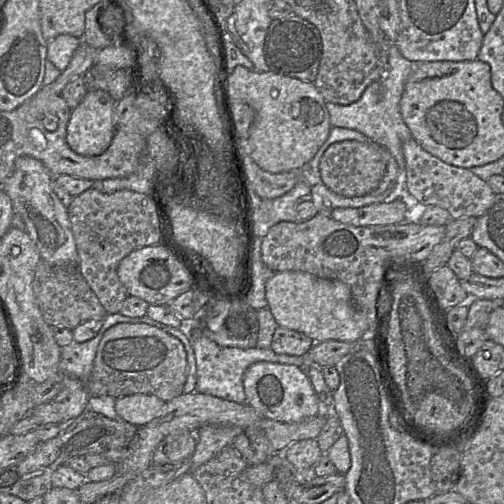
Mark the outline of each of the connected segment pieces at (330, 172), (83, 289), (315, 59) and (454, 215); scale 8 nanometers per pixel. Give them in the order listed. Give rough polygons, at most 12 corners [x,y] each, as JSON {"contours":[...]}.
{"contours":[[[372,141],[331,144],[323,183],[359,197],[382,180],[389,151]],[[41,259],[32,288],[51,327],[107,315],[77,264]],[[295,14],[272,19],[270,71],[313,83],[322,40]],[[403,144],[409,198],[452,219],[498,201],[469,168]]]}

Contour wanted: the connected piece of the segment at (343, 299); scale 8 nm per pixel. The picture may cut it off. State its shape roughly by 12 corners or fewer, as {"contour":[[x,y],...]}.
{"contour":[[275,272],[265,296],[279,326],[314,340],[370,337],[350,288]]}

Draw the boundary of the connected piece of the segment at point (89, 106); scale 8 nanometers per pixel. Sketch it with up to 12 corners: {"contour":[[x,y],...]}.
{"contour":[[87,91],[66,129],[70,148],[104,153],[115,134],[116,102]]}

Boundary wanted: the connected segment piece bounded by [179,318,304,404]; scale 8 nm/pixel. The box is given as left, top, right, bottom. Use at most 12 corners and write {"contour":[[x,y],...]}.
{"contour":[[197,318],[179,329],[194,350],[196,391],[246,404],[243,377],[254,363],[304,367],[271,347],[219,346]]}

